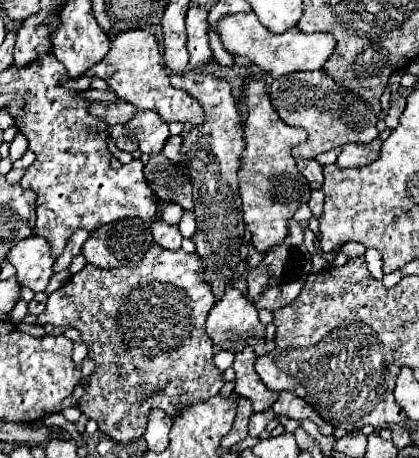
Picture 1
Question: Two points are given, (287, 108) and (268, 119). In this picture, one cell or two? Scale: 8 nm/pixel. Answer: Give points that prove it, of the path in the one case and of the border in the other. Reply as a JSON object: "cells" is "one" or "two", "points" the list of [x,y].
{"cells":"two","points":[[268,90],[270,102],[276,109],[278,116],[282,119],[282,122],[293,127],[303,128],[308,133],[308,141],[302,142],[293,151]]}

